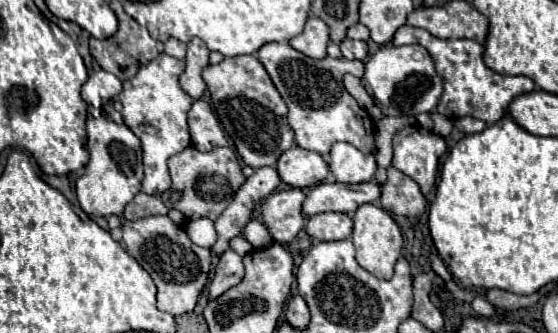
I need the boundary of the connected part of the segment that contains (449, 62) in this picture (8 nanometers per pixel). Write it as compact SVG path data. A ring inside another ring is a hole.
M405 24L395 32L393 44L395 46L421 44L429 50L429 54L435 62L435 68L445 82L445 92L441 96L437 112L445 114L447 118L473 116L487 124L495 124L499 118L503 118L507 114L507 108L513 98L535 90L535 82L527 76L501 76L501 74L489 70L483 62L485 46L475 40L439 40L439 38L431 36L427 30Z

